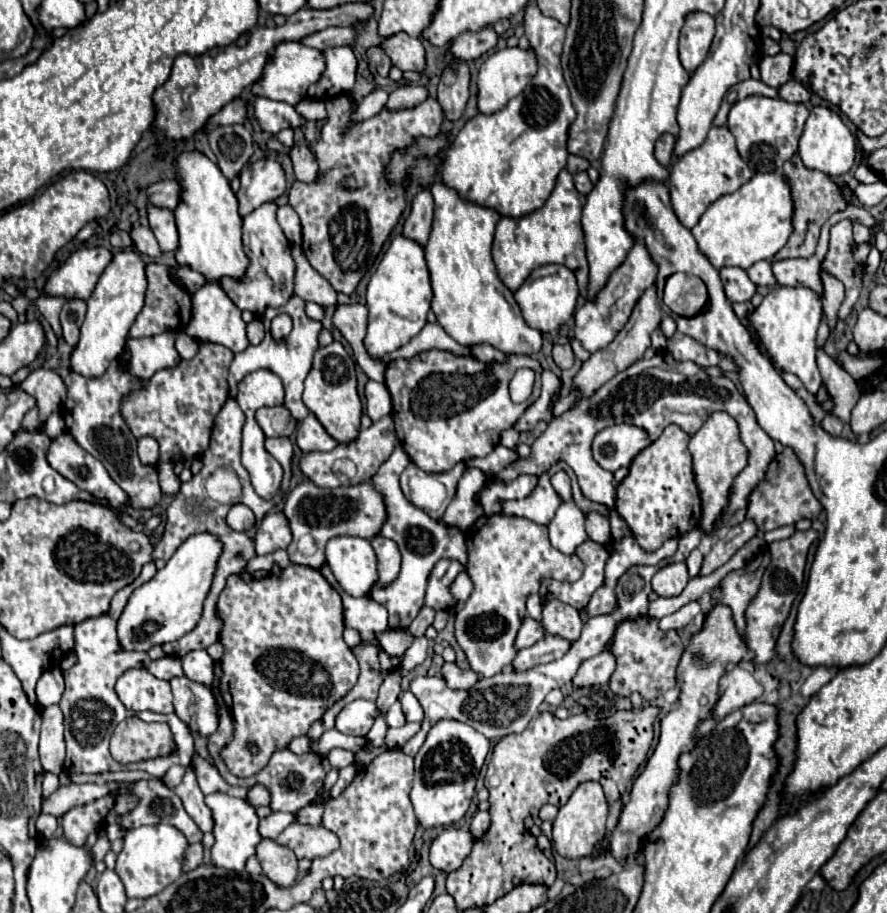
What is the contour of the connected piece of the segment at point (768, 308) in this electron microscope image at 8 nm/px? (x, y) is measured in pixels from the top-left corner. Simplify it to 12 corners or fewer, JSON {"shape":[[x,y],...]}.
{"shape":[[779,286],[747,318],[773,364],[821,386],[821,300]]}

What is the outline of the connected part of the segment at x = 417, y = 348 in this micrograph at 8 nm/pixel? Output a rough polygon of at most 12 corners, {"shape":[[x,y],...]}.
{"shape":[[439,324],[423,330],[387,360],[413,358],[425,350],[469,356]]}

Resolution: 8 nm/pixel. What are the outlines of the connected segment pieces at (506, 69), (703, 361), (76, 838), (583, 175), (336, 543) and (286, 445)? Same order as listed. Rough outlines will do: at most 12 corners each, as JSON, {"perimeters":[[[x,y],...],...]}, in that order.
{"perimeters":[[[533,50],[493,52],[477,74],[477,110],[499,112],[537,72]],[[675,332],[667,350],[675,360],[717,366],[719,354]],[[105,796],[71,808],[61,818],[63,838],[85,846],[113,806]],[[587,172],[573,174],[573,182],[581,194],[593,188]],[[335,536],[327,564],[351,596],[367,596],[377,582],[369,540]],[[267,438],[273,458],[285,460],[285,486],[291,478],[293,444],[289,438]]]}

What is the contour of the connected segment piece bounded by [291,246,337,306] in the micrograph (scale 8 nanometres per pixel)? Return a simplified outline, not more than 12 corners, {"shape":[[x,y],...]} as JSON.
{"shape":[[293,246],[295,294],[319,306],[335,306],[337,292]]}

